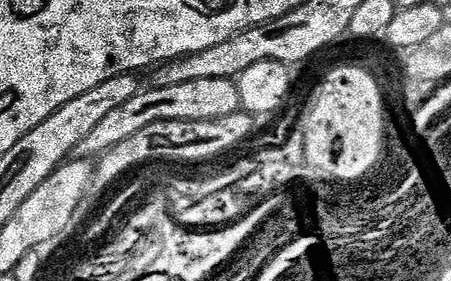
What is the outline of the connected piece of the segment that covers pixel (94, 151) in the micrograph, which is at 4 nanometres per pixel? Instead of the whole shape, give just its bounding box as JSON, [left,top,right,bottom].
[75,79,241,157]

